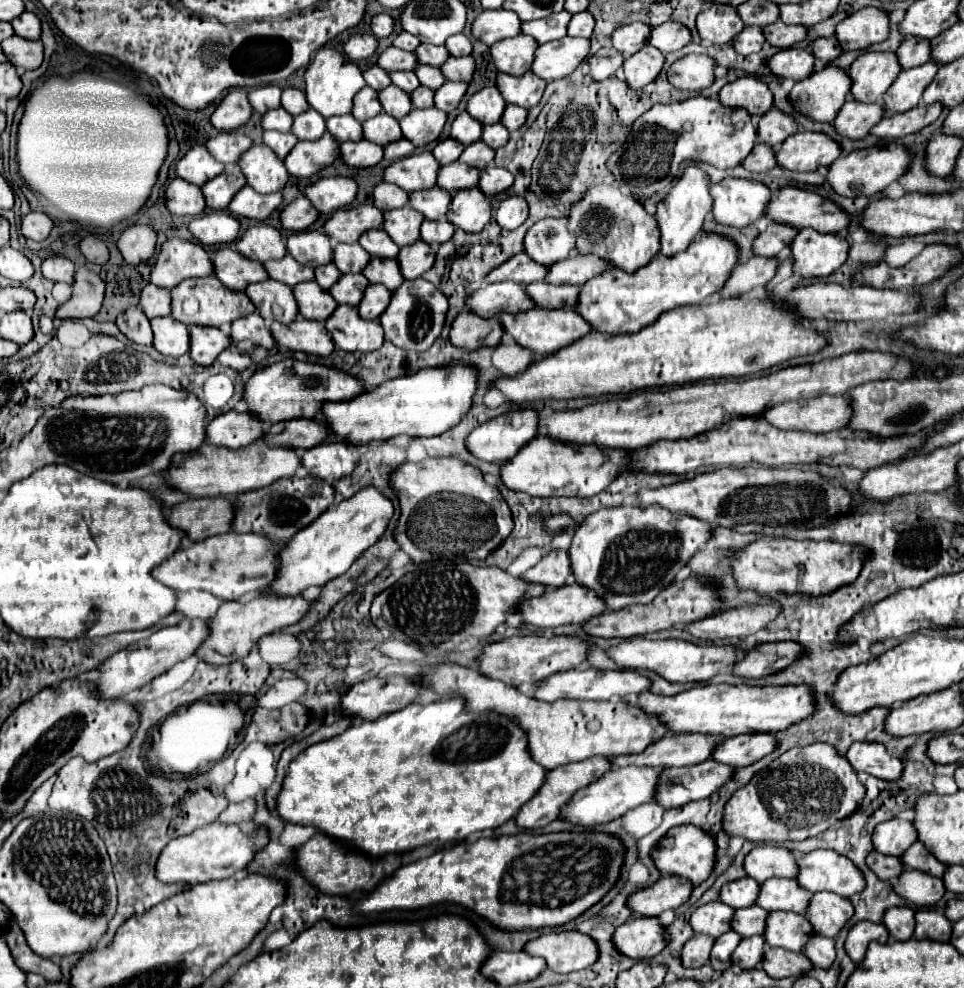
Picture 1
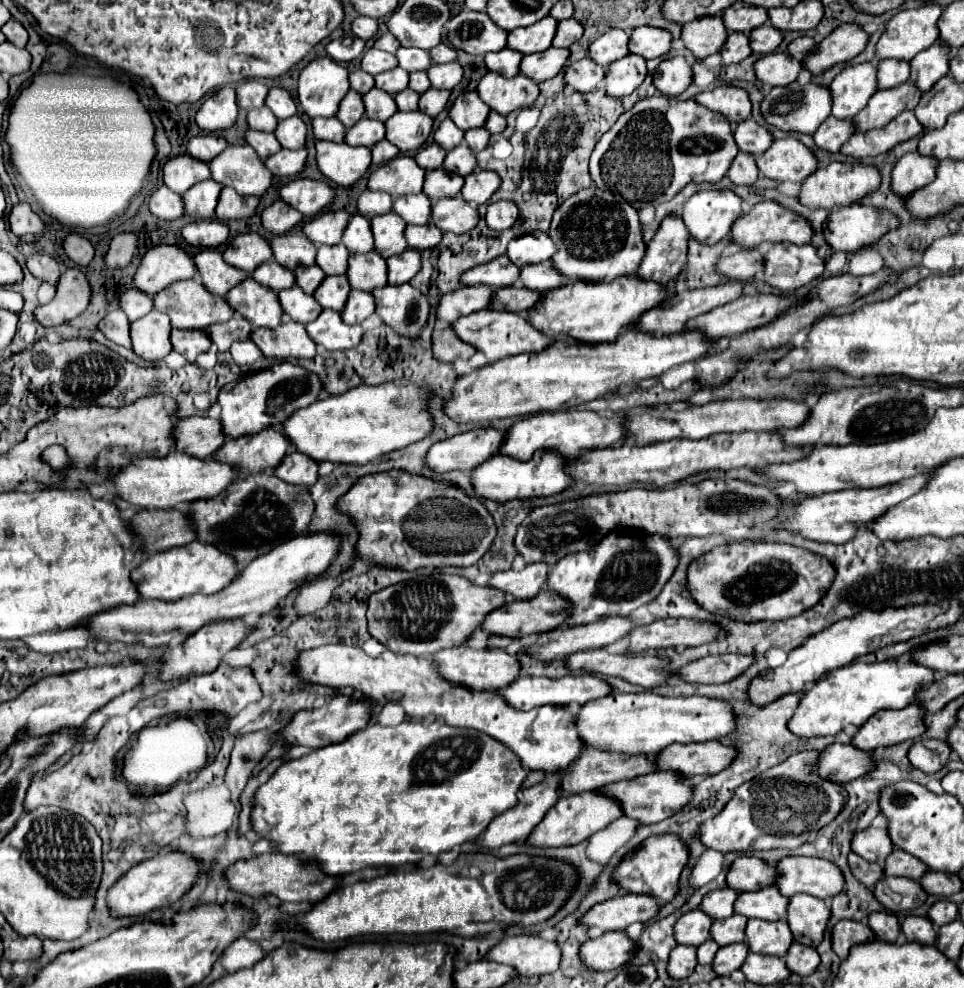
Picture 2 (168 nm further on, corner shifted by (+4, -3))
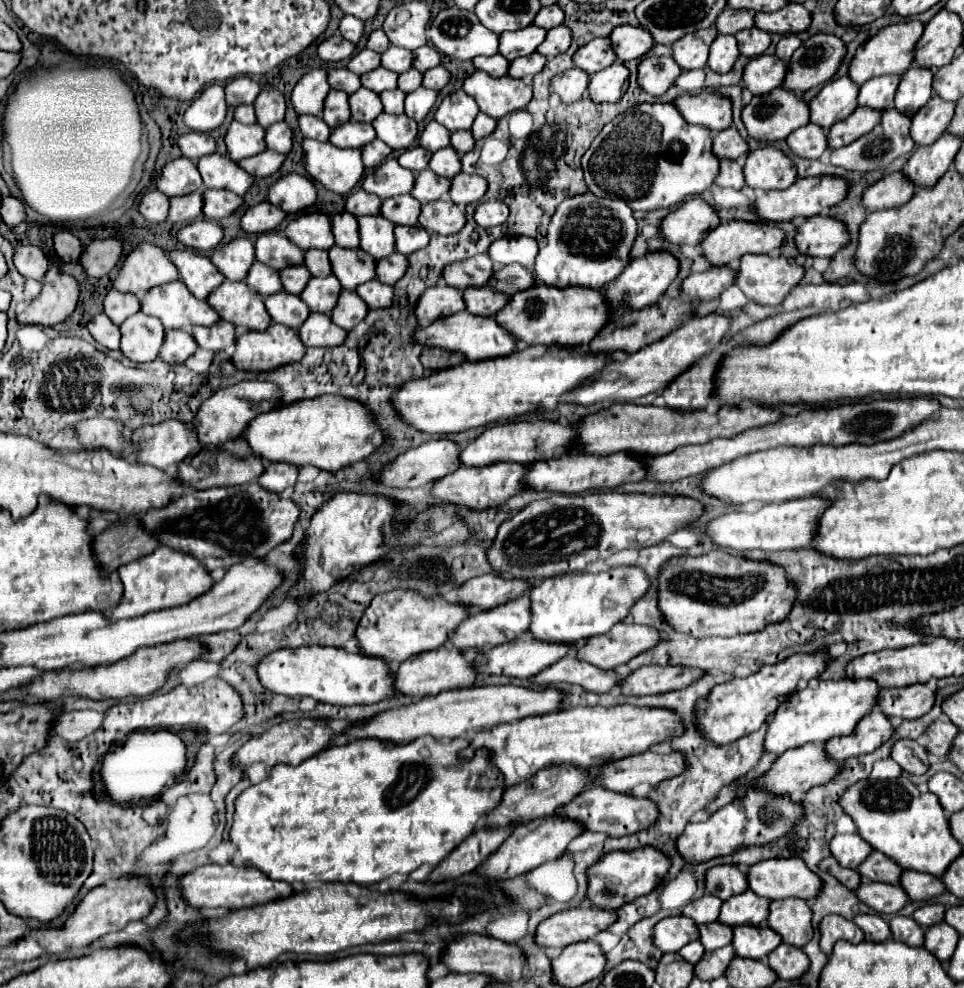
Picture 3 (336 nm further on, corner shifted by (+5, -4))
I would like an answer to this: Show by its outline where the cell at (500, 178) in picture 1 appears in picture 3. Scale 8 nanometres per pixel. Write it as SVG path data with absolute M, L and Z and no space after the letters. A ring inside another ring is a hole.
M457 174L451 180L451 200L459 206L467 206L471 202L479 202L483 194L487 192L487 180L481 176L469 176L469 174Z

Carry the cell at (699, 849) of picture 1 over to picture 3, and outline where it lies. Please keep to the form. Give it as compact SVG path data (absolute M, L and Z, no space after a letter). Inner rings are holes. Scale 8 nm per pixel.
M655 848L609 852L599 860L599 864L593 864L587 870L587 900L601 910L619 910L621 906L633 902L635 898L655 890L663 882L669 866L671 866L669 858Z

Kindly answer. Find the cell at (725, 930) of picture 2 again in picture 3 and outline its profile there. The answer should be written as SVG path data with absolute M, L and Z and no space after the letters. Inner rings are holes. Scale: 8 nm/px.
M711 922L711 924L701 924L699 926L699 942L703 944L705 950L717 950L727 944L731 944L731 928L721 922Z

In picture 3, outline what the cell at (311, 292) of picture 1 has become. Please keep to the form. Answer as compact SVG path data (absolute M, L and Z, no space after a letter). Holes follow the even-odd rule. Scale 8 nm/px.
M277 292L277 294L267 296L265 308L269 316L273 318L273 322L279 322L293 330L297 330L299 324L303 324L309 316L307 304L299 296L289 294L289 292Z

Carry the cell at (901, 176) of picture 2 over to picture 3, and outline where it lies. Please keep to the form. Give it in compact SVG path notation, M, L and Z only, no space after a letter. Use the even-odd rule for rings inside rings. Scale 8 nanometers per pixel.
M887 174L879 182L871 184L865 188L861 204L867 212L877 212L877 210L887 210L887 208L897 208L911 200L915 192L915 186L901 174Z

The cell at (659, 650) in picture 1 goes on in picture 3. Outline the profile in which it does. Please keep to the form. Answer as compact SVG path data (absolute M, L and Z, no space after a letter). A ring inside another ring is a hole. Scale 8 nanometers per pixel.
M575 656L561 658L559 662L551 664L549 668L541 670L535 678L529 678L537 686L551 686L551 684L577 684L585 692L611 692L621 676L611 672L603 672L601 668L595 668L593 664L579 662Z

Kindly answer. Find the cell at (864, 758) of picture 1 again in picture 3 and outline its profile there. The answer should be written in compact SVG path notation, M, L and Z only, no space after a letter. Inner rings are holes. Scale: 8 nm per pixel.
M805 744L799 748L791 748L785 754L781 754L769 768L769 772L765 772L763 776L759 776L753 784L749 784L747 788L761 788L767 790L775 796L791 796L791 798L801 798L809 788L817 786L817 784L825 784L827 780L831 780L835 774L839 772L839 764L831 762L829 756L825 754L821 744Z

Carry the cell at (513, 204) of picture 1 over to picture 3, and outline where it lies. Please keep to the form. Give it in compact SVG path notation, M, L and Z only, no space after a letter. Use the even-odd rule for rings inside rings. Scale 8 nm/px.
M487 200L487 202L481 202L477 208L475 208L475 222L481 226L481 228L493 228L493 226L499 226L507 220L509 216L509 208L499 202L499 200Z

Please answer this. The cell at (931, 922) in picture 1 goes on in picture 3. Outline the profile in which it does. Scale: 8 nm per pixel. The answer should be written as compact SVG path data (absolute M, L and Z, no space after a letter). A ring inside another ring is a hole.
M895 916L889 922L889 928L891 928L893 940L903 940L903 944L911 944L911 946L923 944L923 928L919 924L915 924L913 918Z

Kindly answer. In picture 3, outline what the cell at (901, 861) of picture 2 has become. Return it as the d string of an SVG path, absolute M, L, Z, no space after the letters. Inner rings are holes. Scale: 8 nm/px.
M871 852L863 860L863 864L859 864L857 872L861 874L861 878L867 878L873 882L899 884L899 876L903 868L899 868L899 864L891 864L891 860L887 860L887 856L883 856L881 852Z

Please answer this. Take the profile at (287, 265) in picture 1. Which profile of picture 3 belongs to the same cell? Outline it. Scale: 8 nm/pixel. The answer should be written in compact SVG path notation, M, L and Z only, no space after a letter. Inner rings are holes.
M255 262L255 264L251 266L251 272L247 274L245 284L247 284L251 290L255 290L261 298L267 298L267 296L271 296L271 294L283 290L283 288L281 288L281 280L279 280L279 272L275 272L273 268L267 268L267 266L261 264L261 262Z

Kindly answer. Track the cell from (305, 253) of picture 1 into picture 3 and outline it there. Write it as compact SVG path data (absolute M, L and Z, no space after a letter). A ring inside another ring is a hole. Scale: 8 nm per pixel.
M265 232L255 240L255 260L275 270L303 264L303 254L305 252L291 244L283 232Z

